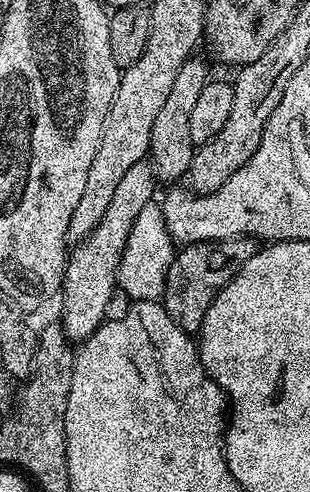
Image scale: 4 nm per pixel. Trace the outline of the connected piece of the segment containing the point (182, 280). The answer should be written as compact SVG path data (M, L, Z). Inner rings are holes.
M239 235L237 239L220 239L216 243L190 243L181 246L170 265L170 273L166 273L166 289L162 300L166 313L170 313L170 321L178 325L178 329L189 333L199 332L202 321L206 317L206 309L218 297L218 293L229 281L254 257L258 250L255 238Z

